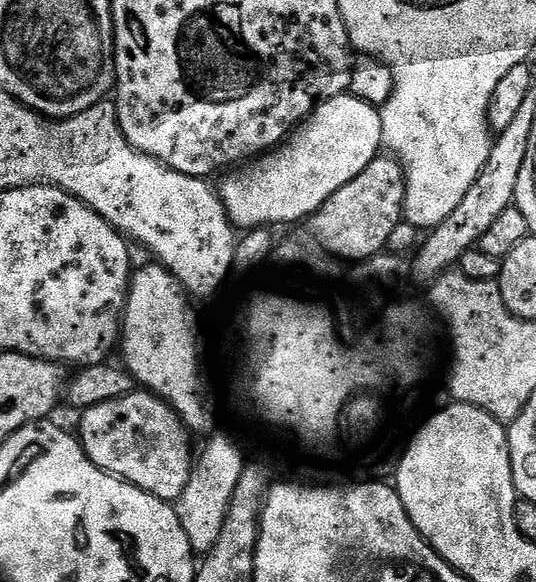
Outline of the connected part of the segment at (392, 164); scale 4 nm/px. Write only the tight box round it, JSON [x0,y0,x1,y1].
[306,155,405,262]

